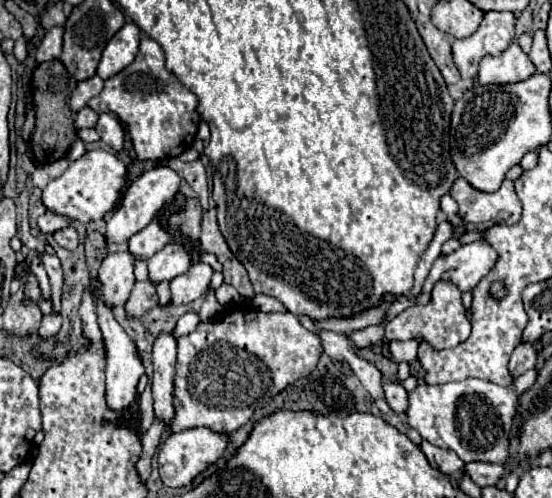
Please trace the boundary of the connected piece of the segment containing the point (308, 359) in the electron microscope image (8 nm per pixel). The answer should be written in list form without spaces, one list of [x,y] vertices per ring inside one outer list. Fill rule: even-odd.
[[[245,303],[231,307],[223,319],[199,323],[193,333],[179,339],[175,415],[167,431],[207,427],[213,433],[233,433],[295,379],[309,375],[321,351],[319,337],[305,329],[293,313],[263,313]]]

